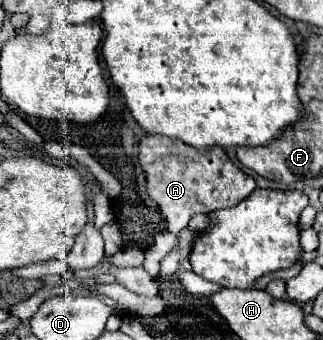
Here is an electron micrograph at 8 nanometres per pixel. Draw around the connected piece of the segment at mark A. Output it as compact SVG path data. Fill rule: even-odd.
M153 134L141 136L137 146L139 164L147 180L147 196L157 204L165 218L165 228L173 234L185 230L193 214L209 214L219 208L237 206L257 186L251 176L247 176L239 166L231 162L221 146L213 146L209 150L193 150L193 146L185 146L181 140Z

